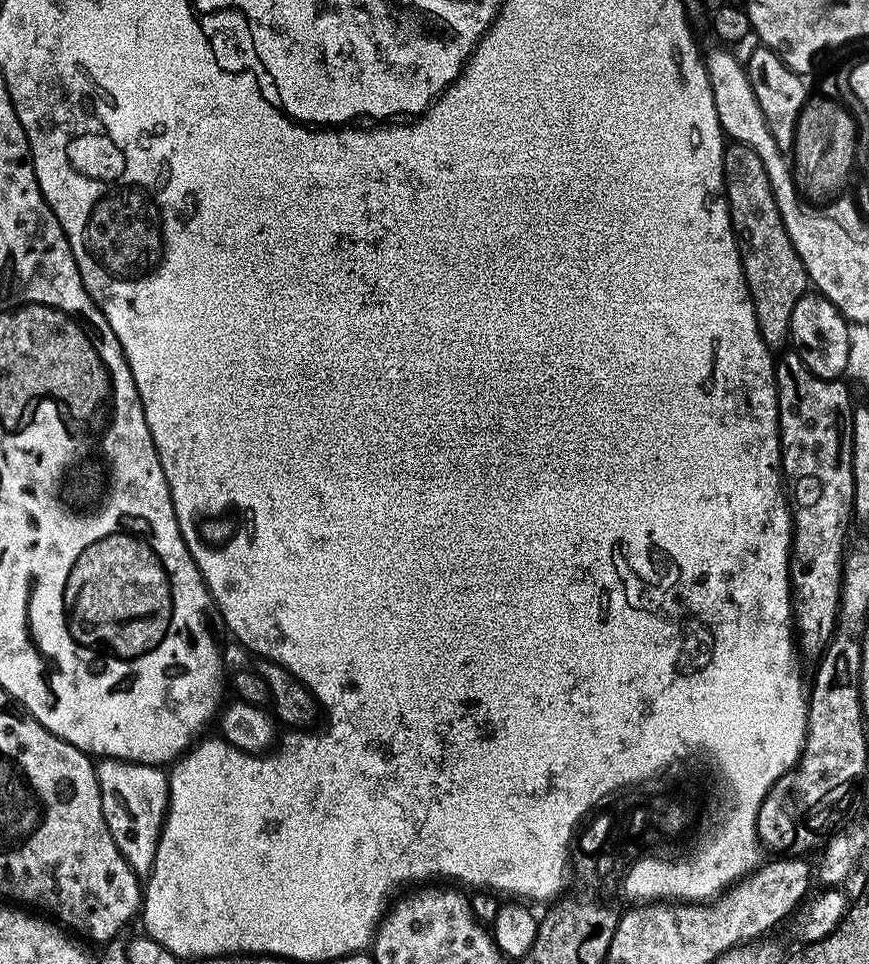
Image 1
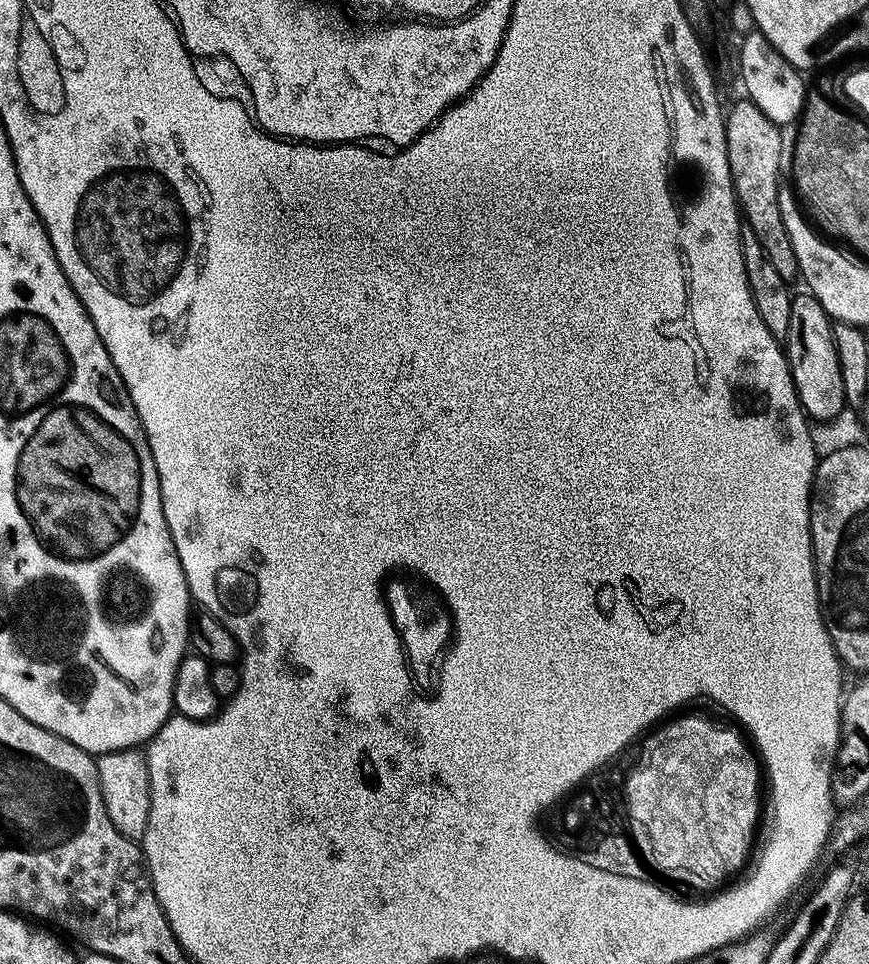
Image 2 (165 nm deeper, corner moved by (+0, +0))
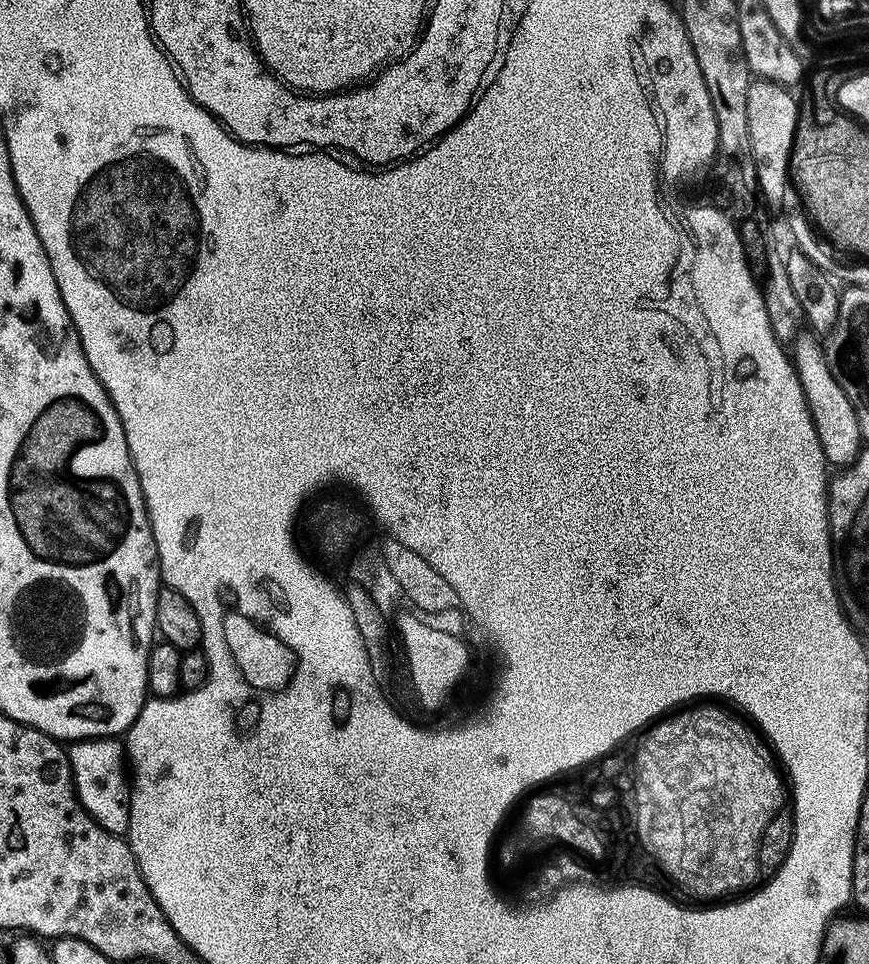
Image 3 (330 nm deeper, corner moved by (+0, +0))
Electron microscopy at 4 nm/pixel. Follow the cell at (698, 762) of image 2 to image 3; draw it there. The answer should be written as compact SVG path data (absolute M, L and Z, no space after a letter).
M688 706L688 716L676 716L676 720L660 724L660 728L656 728L656 732L644 740L644 749L640 751L640 836L644 836L644 844L648 844L648 848L660 856L660 860L664 860L664 868L668 868L668 872L672 872L680 884L688 884L692 892L716 896L716 892L728 892L728 888L740 888L740 884L748 884L748 880L752 880L752 872L756 872L756 840L760 840L760 828L768 824L768 816L772 816L772 811L785 807L785 804L786 784L777 757L765 737L755 727L747 728L738 717L720 708Z

